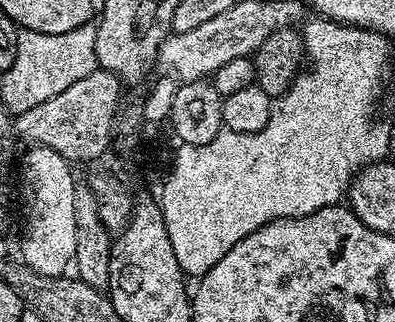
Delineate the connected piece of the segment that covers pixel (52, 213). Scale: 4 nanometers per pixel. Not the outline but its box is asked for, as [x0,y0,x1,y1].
[18,146,77,277]

